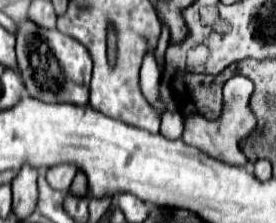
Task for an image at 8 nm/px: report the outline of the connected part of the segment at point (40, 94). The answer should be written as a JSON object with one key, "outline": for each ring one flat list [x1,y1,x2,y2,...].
{"outline":[[28,20,16,32,16,58,26,92,44,102,70,102,78,106,88,104,88,90,92,78,92,58,78,40,60,34,58,30,36,28]]}

